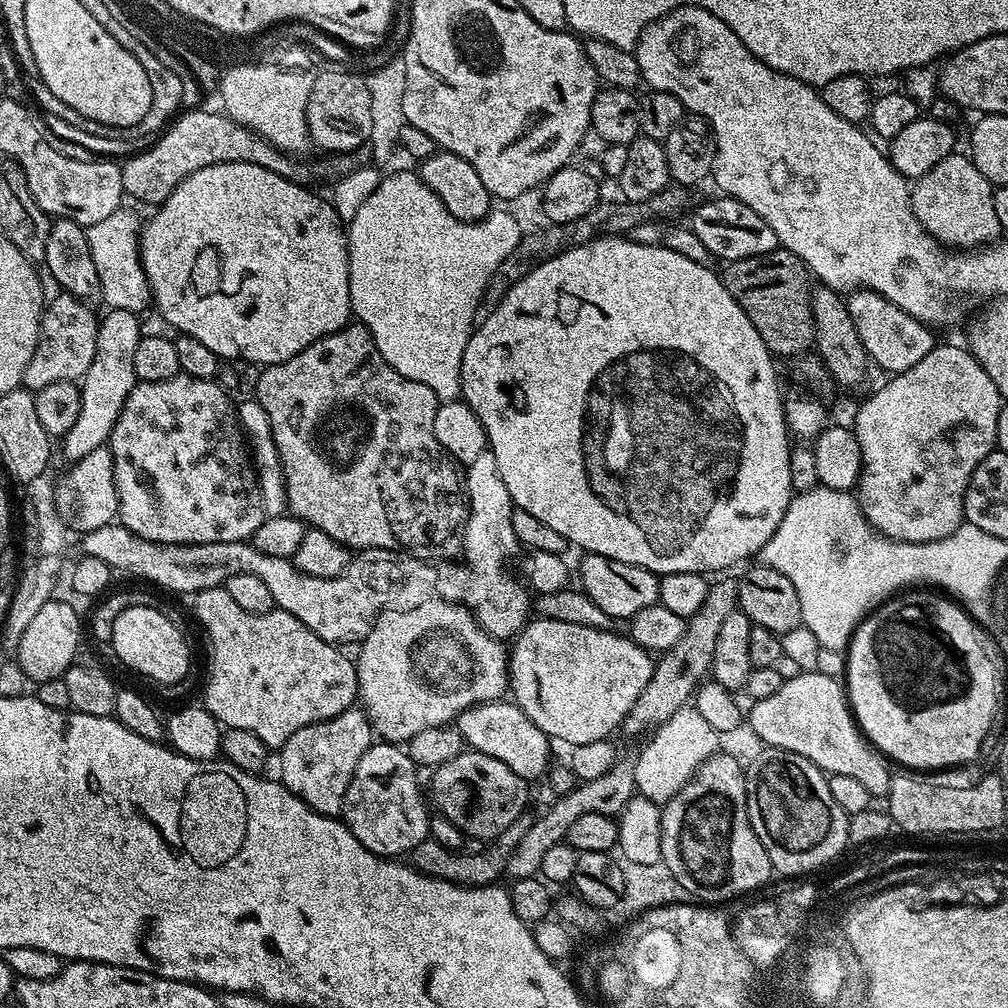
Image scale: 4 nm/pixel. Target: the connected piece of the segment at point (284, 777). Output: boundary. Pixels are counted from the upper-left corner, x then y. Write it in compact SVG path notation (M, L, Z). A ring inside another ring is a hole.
M363 707L347 708L334 718L314 722L302 730L294 730L294 734L286 738L286 742L278 749L278 779L318 814L339 817L344 811L344 795L354 778L354 770L358 770L362 754L366 754L373 742L372 724Z

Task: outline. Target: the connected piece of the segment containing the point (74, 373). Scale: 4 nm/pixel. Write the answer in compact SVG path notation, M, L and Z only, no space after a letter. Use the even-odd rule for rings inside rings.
M56 294L47 301L46 307L40 318L40 337L36 343L34 354L24 371L22 381L23 387L29 392L35 393L42 390L42 386L51 386L54 382L79 381L90 370L90 362L94 362L94 350L98 342L98 316L92 313L89 305L83 304L80 300L74 299L67 294Z

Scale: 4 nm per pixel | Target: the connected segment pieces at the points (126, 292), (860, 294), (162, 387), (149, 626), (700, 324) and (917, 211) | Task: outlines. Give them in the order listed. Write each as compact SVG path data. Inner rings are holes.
M122 206L105 221L92 223L85 229L90 254L93 255L94 268L98 273L101 301L105 303L107 309L130 310L139 315L151 305L148 279L140 258L141 227L141 217L138 218L128 206Z
M856 289L847 297L846 303L869 359L886 370L885 373L905 372L910 366L917 365L936 345L929 325L921 323L877 292Z
M183 374L174 378L166 378L166 382L137 382L130 390L126 402L122 406L122 414L118 414L118 422L114 422L114 430L108 435L106 445L112 451L114 462L114 486L118 494L118 520L134 534L159 544L205 544L206 542L238 542L251 541L253 534L266 519L262 494L257 480L257 470L249 452L248 440L240 424L237 405L233 397L224 390L215 379L194 378Z
M132 606L130 610L122 610L112 623L110 647L126 667L160 684L176 684L188 672L187 642L179 626L155 606Z
M627 235L597 236L595 240L586 242L582 246L574 246L570 250L558 254L558 258L550 258L539 264L534 270L530 270L530 274L526 274L526 278L522 278L522 282L518 282L505 296L501 296L499 304L485 315L483 321L473 327L472 336L466 342L466 354L462 354L462 370L460 371L460 396L464 403L470 406L470 410L474 410L474 414L478 414L478 418L486 430L488 448L494 454L494 462L498 462L498 474L502 474L502 482L506 482L506 490L510 490L513 505L527 510L529 514L534 514L534 518L539 518L540 521L546 522L546 526L558 530L558 534L562 534L562 538L566 538L569 545L576 547L577 544L578 547L585 548L583 550L585 553L642 566L657 574L720 572L723 568L732 568L735 564L750 559L751 556L759 557L766 542L770 542L774 530L778 530L778 522L782 522L782 518L786 514L788 503L794 495L790 482L790 454L793 445L788 444L790 433L784 417L784 396L782 391L780 392L779 382L776 381L777 361L769 352L766 342L762 342L758 330L754 330L754 322L750 322L750 318L746 318L742 306L738 306L738 302L734 302L730 290L726 290L723 279L717 273L715 276L711 272L712 270L709 265L690 262L690 258L660 244L638 245L637 242L628 240Z
M953 154L942 158L934 170L930 170L925 176L919 177L911 185L912 213L918 222L932 235L937 242L952 250L975 250L981 246L987 246L1001 239L1002 233L998 214L994 214L994 185L987 180L974 166L974 162L967 155Z

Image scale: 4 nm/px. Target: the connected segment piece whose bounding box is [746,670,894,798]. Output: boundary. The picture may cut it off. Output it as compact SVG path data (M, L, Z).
M804 670L800 676L785 680L782 690L755 701L751 707L746 724L752 727L761 745L802 754L802 758L817 764L825 774L846 774L862 782L873 798L887 797L894 775L893 769L888 769L890 761L860 731L841 681L839 684L824 672Z

